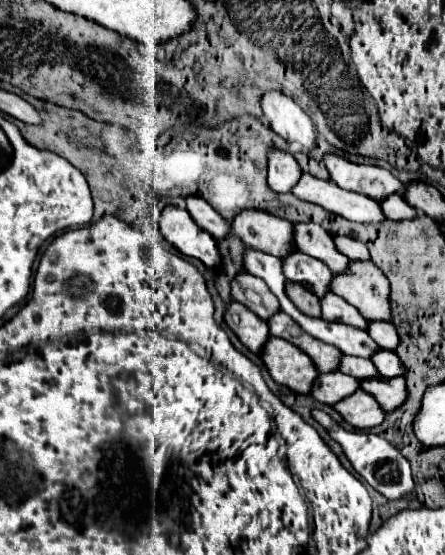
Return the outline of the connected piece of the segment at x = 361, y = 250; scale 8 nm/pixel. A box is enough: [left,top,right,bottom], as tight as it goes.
[332,235,370,259]

